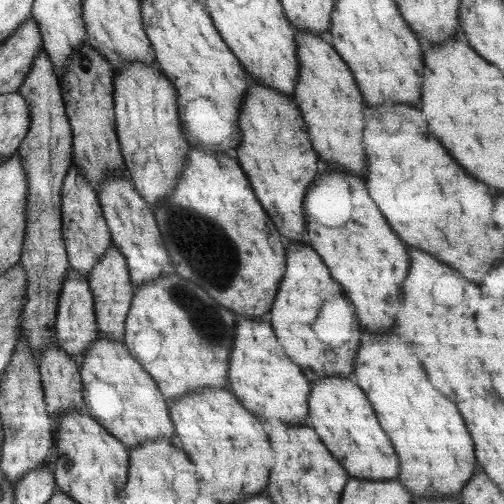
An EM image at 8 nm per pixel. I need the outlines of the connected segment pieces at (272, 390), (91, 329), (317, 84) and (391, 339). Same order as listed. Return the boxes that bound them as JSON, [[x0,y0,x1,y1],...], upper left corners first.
[[227,315,311,426],[54,267,98,369],[292,29,365,178],[351,332,477,498]]

